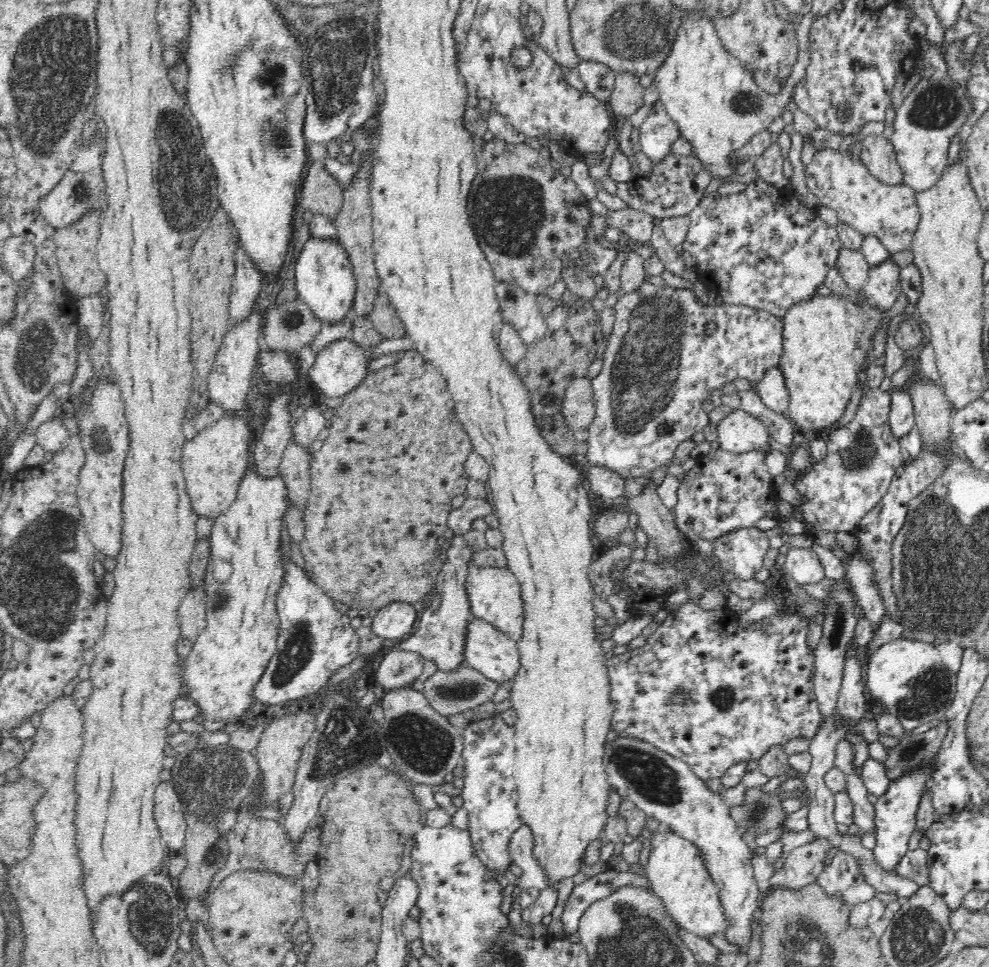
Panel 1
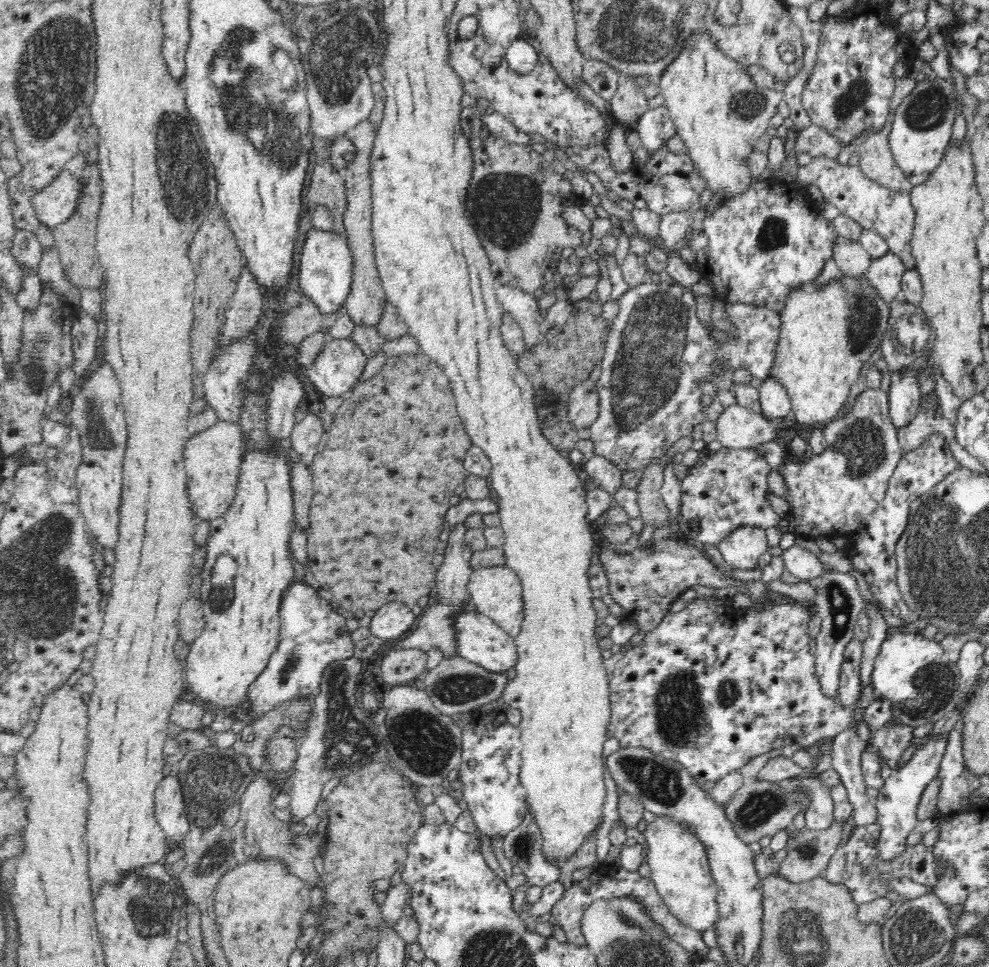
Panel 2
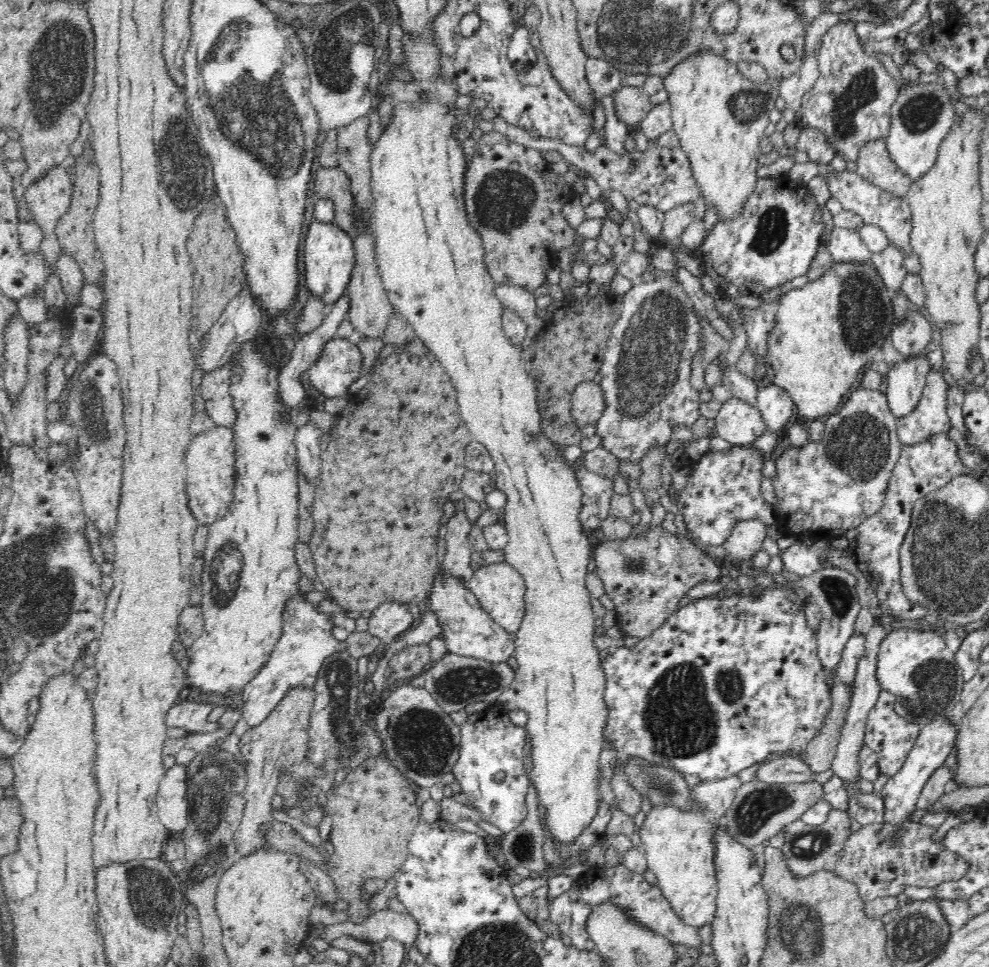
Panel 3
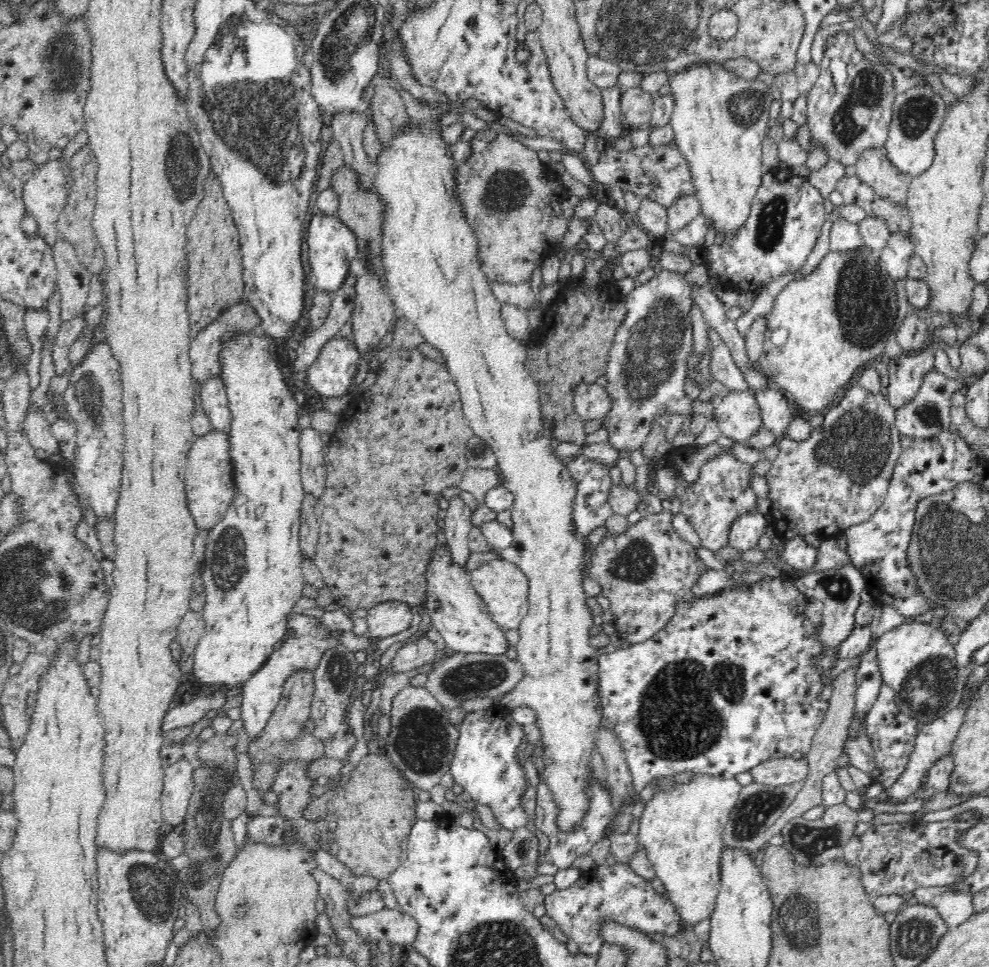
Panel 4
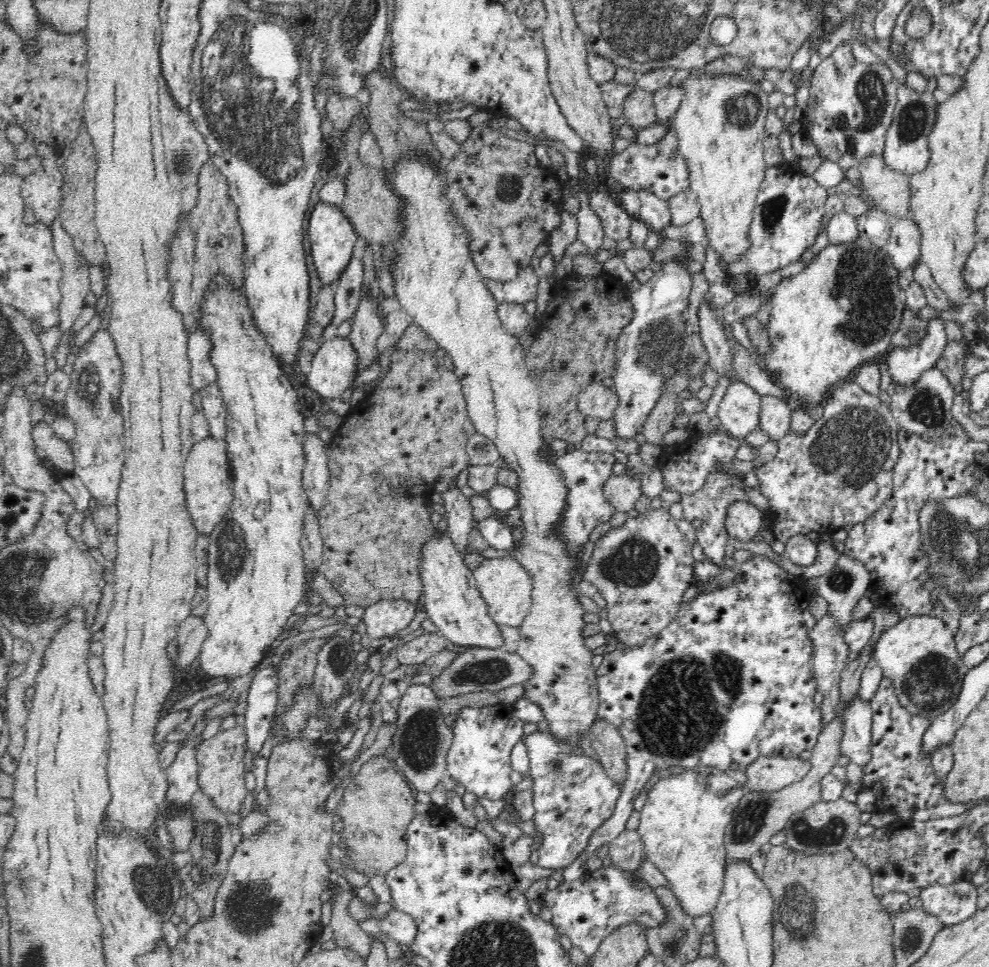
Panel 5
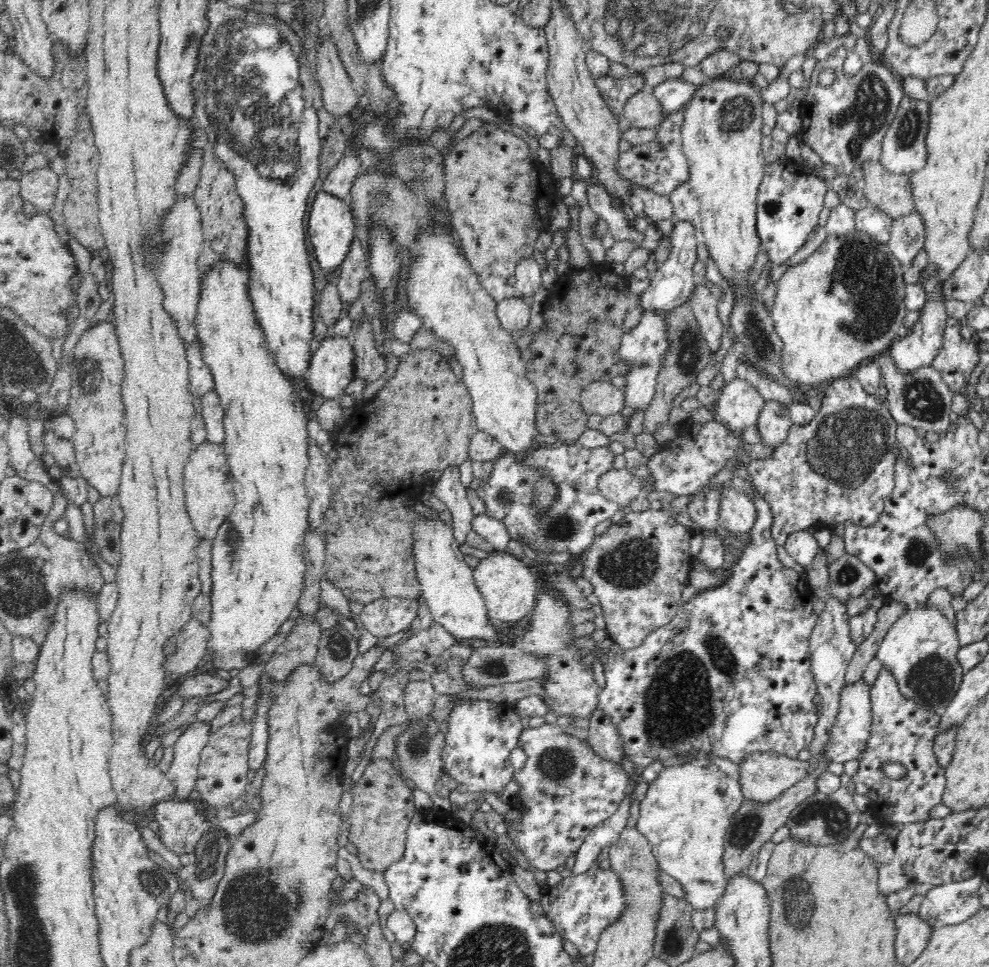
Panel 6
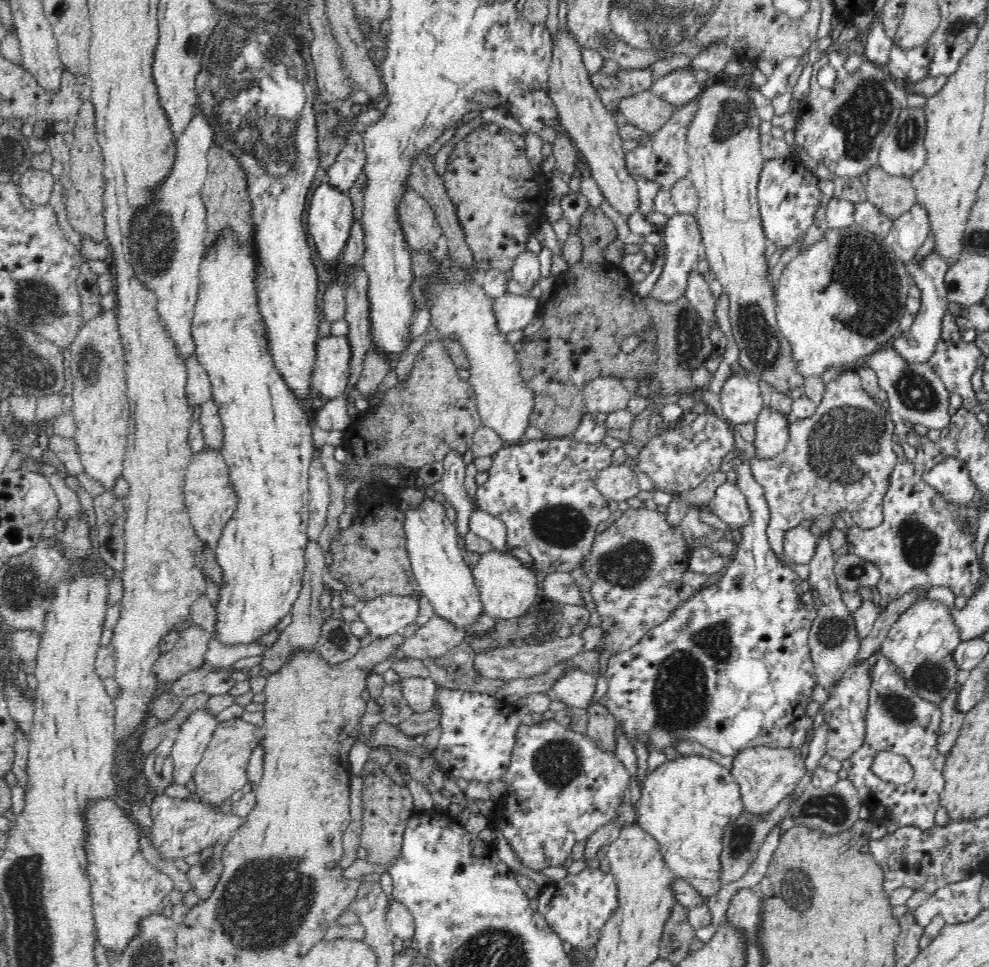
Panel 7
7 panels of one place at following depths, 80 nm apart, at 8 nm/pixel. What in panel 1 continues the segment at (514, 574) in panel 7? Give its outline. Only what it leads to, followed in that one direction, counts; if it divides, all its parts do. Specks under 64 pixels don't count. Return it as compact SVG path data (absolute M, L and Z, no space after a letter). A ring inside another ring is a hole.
M469 563L464 587L470 603L470 613L474 617L492 624L516 642L522 638L525 610L518 579L510 569L477 567Z

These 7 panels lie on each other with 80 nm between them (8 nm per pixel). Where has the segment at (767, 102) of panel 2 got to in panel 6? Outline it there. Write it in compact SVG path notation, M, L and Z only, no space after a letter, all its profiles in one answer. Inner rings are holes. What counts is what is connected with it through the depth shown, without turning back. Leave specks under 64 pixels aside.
M725 76L713 84L696 88L682 109L682 151L689 166L688 183L699 198L701 232L710 258L730 284L746 285L746 276L761 250L756 233L757 196L766 172L761 151L761 89L745 79L731 81Z

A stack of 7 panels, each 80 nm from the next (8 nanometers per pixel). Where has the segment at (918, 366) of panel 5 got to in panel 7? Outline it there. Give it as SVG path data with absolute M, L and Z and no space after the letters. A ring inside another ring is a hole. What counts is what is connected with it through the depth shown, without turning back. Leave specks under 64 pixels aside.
M932 253L926 256L920 264L917 264L914 259L908 262L906 270L909 272L912 282L921 291L921 306L919 312L915 315L912 328L893 339L891 346L904 361L910 364L928 363L936 350L936 344L938 344L942 334L944 318L946 318L952 304L948 300L945 286L945 275L949 270L949 265L938 254Z

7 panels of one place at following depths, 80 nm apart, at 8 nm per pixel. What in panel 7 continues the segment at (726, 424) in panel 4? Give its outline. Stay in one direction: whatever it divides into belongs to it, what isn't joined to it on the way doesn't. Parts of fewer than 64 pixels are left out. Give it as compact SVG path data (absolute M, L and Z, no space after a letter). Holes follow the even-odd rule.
M732 375L719 394L721 418L732 428L739 424L755 422L760 411L765 407L759 384L746 375Z

